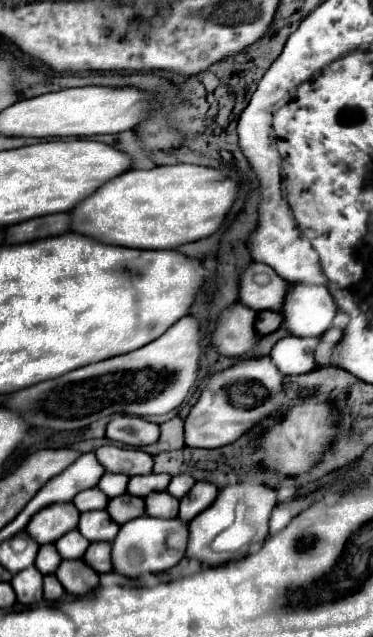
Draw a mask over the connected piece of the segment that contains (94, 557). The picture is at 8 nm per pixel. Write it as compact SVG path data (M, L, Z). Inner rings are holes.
M96 541L90 543L84 559L86 563L96 571L96 573L106 573L112 571L112 543L108 541Z

